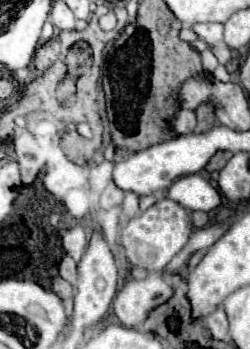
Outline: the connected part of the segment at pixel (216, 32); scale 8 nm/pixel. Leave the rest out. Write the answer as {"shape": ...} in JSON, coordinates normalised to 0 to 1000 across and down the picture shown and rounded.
{"shape":[[[784,66],[760,77],[800,112],[816,112],[832,129],[864,129],[888,117],[896,72],[888,66]]]}

